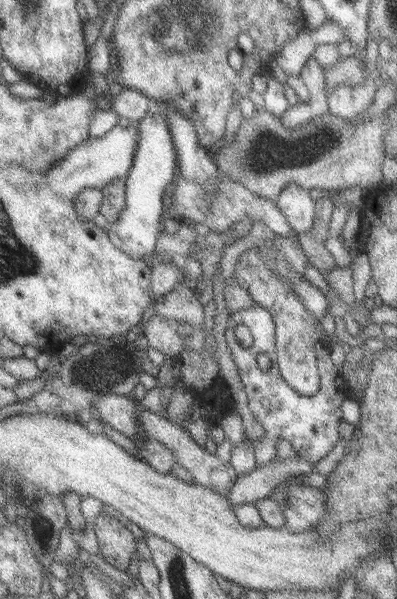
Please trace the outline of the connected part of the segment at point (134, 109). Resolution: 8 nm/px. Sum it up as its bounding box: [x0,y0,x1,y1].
[113,88,152,122]

